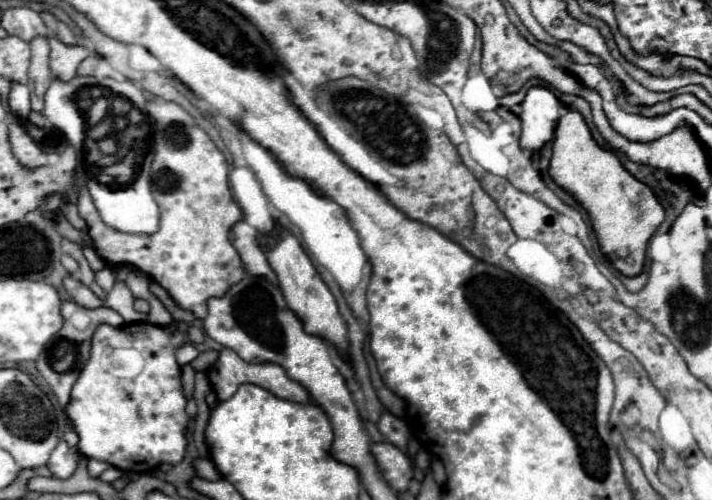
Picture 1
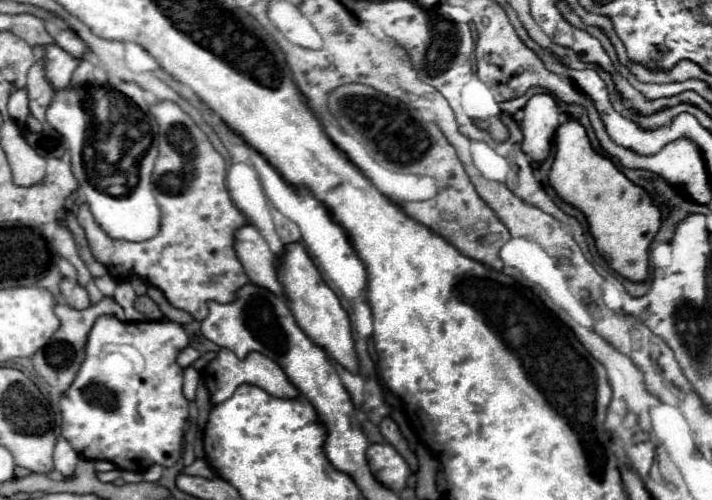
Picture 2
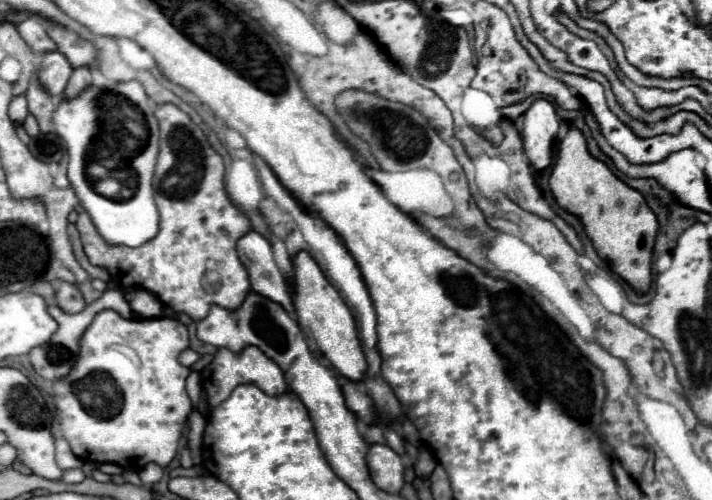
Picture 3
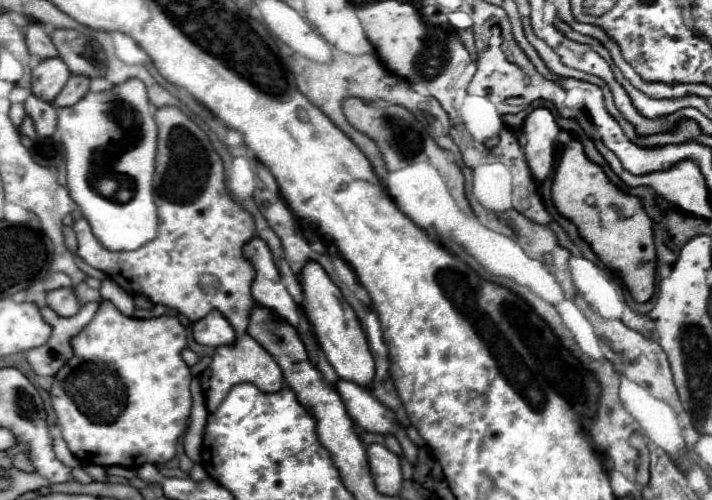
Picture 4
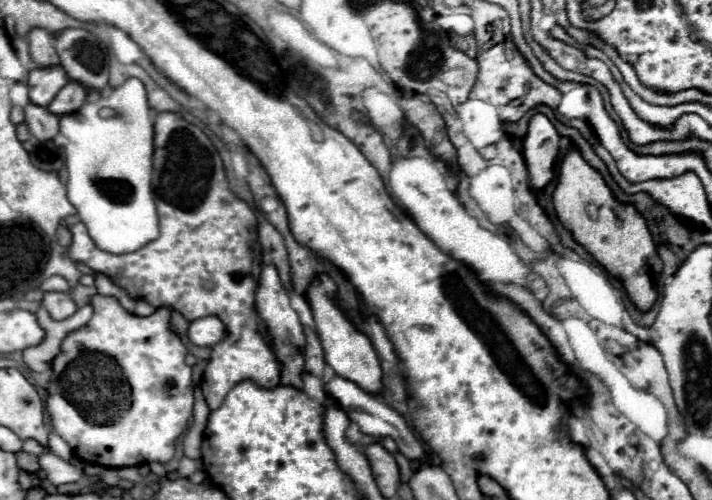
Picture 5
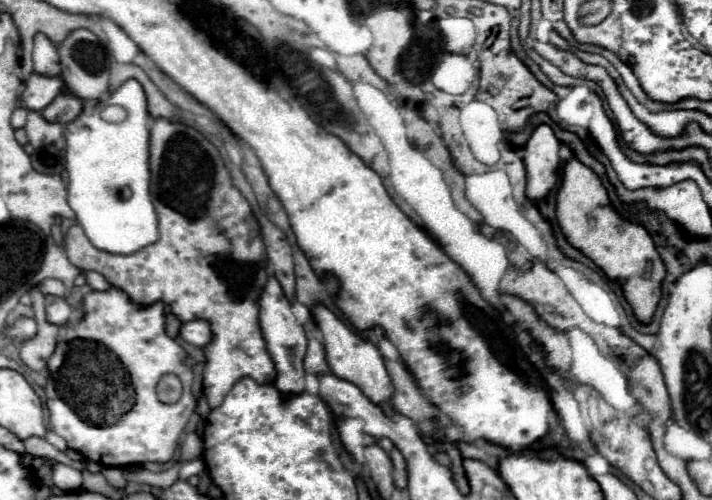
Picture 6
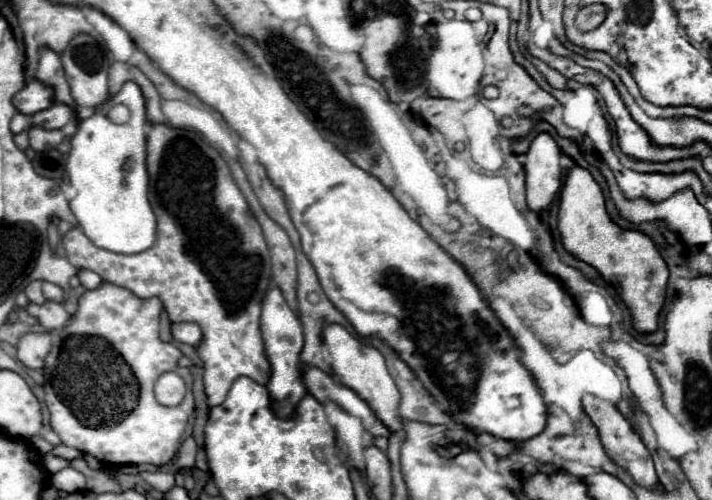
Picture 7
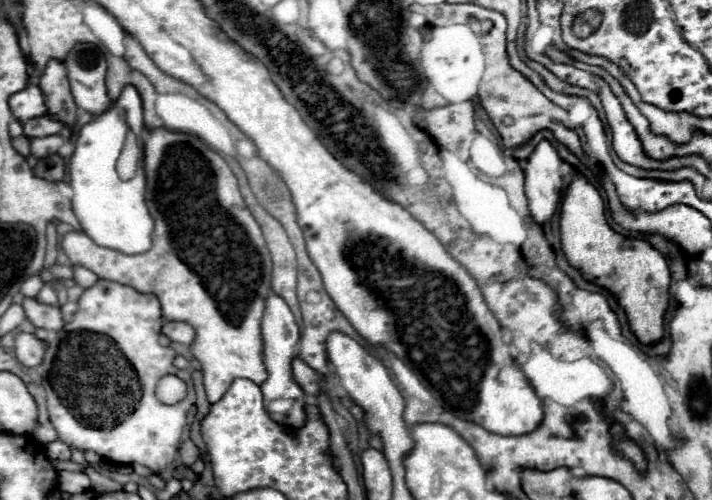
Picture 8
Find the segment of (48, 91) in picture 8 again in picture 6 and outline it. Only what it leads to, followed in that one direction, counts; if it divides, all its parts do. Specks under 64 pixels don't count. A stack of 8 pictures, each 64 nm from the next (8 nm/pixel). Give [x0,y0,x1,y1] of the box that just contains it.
[34,34,60,76]

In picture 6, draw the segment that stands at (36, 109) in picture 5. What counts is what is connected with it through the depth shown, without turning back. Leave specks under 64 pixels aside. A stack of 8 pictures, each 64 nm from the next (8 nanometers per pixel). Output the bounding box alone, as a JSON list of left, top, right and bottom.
[24,110,62,148]

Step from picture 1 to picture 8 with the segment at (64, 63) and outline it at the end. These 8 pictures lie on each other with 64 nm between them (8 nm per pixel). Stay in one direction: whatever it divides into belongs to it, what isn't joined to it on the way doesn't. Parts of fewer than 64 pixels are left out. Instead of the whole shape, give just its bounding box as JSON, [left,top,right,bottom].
[10,84,46,122]

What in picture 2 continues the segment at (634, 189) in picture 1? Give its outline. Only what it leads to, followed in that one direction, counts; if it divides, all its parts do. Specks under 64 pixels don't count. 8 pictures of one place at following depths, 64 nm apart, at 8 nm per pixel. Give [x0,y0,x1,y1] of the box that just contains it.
[550,116,660,282]

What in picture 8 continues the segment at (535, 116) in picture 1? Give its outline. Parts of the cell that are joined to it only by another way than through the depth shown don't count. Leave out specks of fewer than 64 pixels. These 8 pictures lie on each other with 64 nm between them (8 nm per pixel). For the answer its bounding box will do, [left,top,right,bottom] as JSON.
[526,140,562,224]

